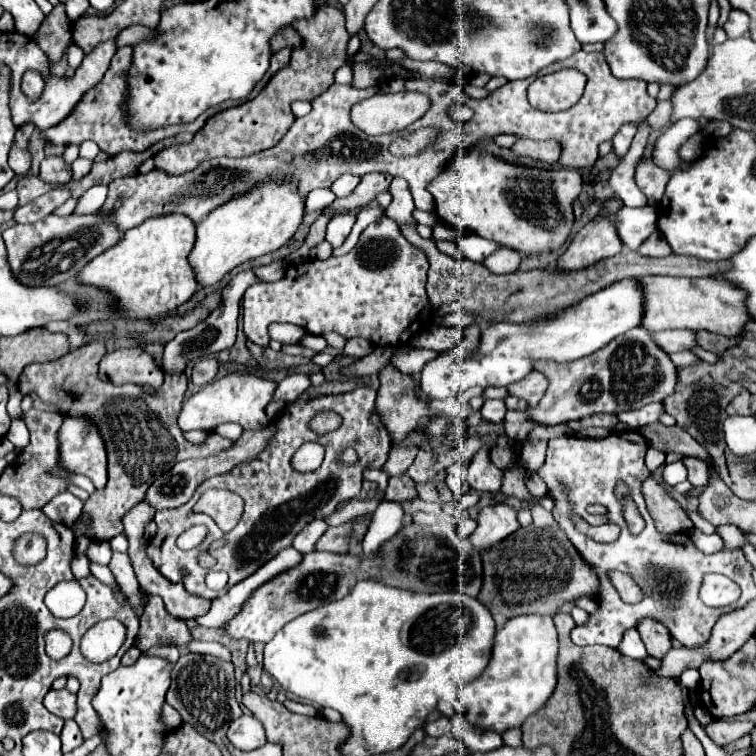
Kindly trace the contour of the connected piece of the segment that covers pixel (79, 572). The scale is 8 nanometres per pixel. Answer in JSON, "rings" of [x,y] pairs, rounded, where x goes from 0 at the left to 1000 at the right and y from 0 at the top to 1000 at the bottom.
{"rings":[[[101,734],[94,745],[94,754],[102,766],[118,762],[118,739],[111,734]]]}

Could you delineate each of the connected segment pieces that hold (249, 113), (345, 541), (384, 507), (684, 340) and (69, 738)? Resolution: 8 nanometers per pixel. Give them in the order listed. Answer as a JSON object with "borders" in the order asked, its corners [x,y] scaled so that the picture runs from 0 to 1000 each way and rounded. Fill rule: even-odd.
{"borders":[[[[425,7],[419,12],[419,20],[411,22],[411,28],[390,28],[388,36],[401,49],[401,60],[388,67],[385,86],[361,99],[361,104],[337,131],[279,155],[269,173],[258,179],[250,192],[229,192],[208,202],[205,221],[210,226],[224,231],[242,231],[258,224],[269,210],[335,205],[348,197],[364,194],[374,184],[374,176],[380,176],[393,157],[385,147],[385,136],[393,131],[414,134],[433,120],[433,115],[440,110],[443,91],[459,83],[456,73],[462,54],[462,44],[456,38],[456,17],[438,7]]],[[[467,689],[451,692],[446,697],[435,697],[425,713],[419,716],[419,729],[438,729],[438,731],[459,731],[464,726],[464,697]]],[[[504,663],[504,668],[499,671],[499,676],[491,684],[491,694],[488,694],[488,705],[483,708],[480,716],[480,726],[499,726],[504,721],[504,716],[517,713],[530,697],[533,697],[533,673],[528,665],[522,663]]],[[[885,435],[864,443],[866,451],[872,451],[874,462],[882,462],[882,467],[896,464],[914,464],[922,459],[922,440],[917,435]]],[[[97,951],[86,954],[86,962],[81,967],[81,980],[83,980],[83,996],[91,996],[91,993],[97,993],[99,988],[104,988],[110,983],[107,964]]]]}

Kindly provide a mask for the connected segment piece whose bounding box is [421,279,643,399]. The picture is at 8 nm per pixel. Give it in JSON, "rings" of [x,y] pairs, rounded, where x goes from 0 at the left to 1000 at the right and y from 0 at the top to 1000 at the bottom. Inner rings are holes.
{"rings":[[[824,369],[824,372],[816,372],[790,388],[774,393],[766,401],[758,401],[755,406],[737,409],[731,417],[713,417],[705,425],[687,427],[687,430],[684,427],[647,430],[636,440],[636,448],[634,448],[634,456],[628,464],[618,464],[610,456],[604,456],[594,464],[581,467],[581,472],[567,478],[557,491],[557,517],[567,528],[591,528],[591,525],[607,522],[610,517],[615,517],[620,512],[671,512],[671,509],[697,499],[705,491],[705,480],[710,480],[710,478],[745,480],[745,478],[761,478],[761,475],[769,475],[774,470],[792,464],[813,446],[824,443],[827,438],[837,435],[840,430],[848,430],[848,414],[851,414],[848,409],[851,409],[851,390],[845,388],[843,372]]]}

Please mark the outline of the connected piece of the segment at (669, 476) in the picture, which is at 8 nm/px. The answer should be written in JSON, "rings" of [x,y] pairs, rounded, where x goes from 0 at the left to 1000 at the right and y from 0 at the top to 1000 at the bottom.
{"rings":[[[896,610],[896,612],[882,612],[877,618],[877,636],[882,642],[896,642],[896,639],[901,639],[906,634],[909,634],[909,620],[906,620],[903,612]]]}

